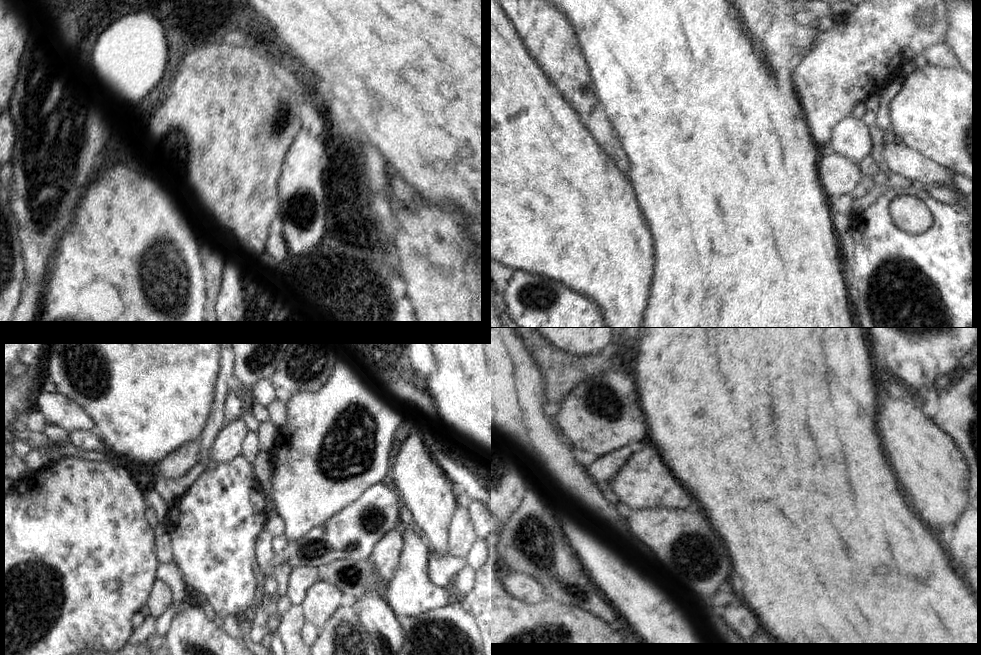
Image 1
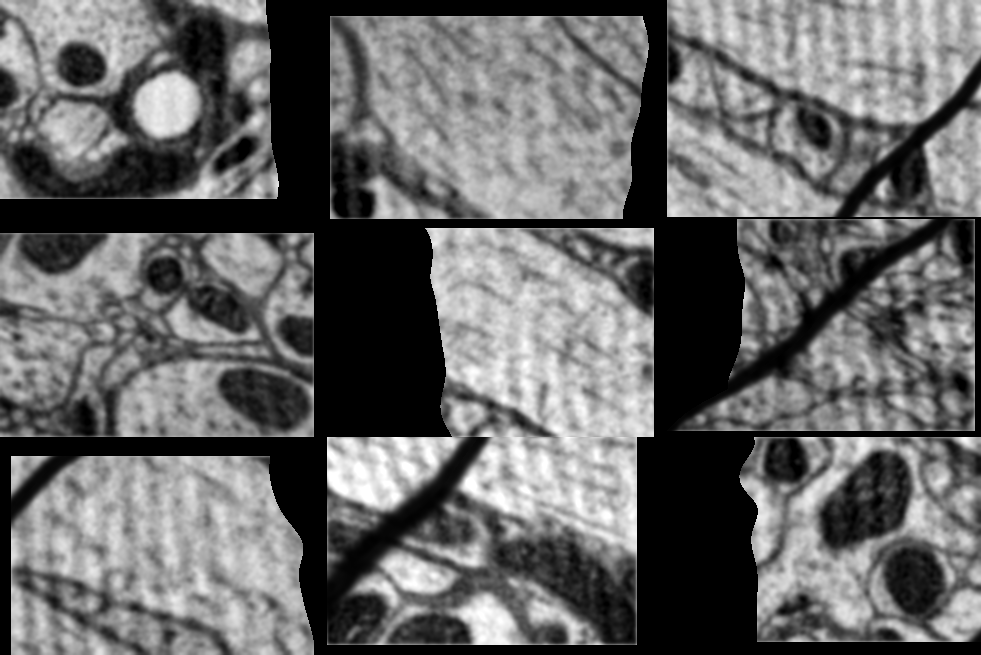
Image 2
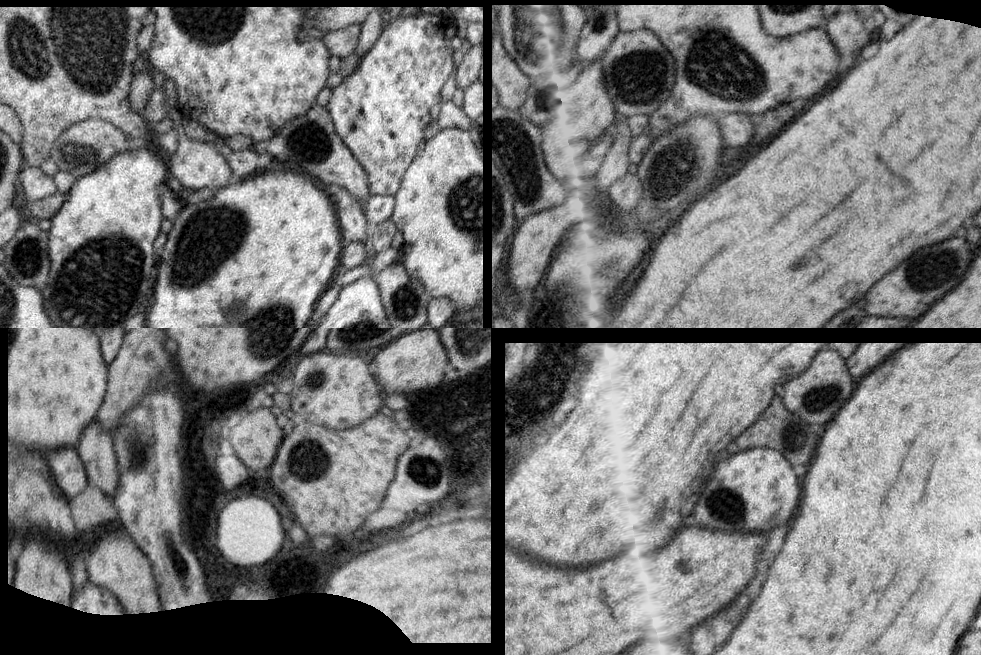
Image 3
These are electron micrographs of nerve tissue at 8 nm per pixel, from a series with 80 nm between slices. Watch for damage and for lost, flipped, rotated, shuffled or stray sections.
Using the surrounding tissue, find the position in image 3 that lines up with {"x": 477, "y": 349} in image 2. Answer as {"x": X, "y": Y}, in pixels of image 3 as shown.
{"x": 905, "y": 78}

